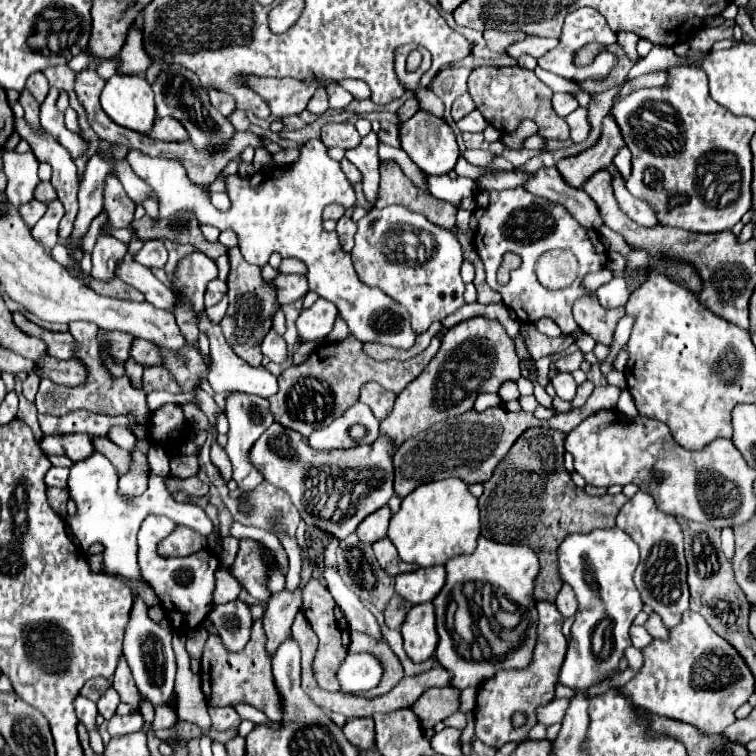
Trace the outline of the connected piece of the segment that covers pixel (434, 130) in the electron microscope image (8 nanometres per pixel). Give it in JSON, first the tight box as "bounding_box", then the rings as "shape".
{"bounding_box":[400,110,460,176],"shape":[[[420,110],[416,116],[412,116],[410,120],[400,124],[400,144],[402,144],[402,150],[412,158],[412,162],[428,176],[448,174],[456,166],[456,160],[460,156],[454,132],[446,124],[446,120],[436,118],[424,110]]]}

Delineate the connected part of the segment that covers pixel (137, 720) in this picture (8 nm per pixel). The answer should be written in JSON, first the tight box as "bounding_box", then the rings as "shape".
{"bounding_box":[108,716,142,736],"shape":[[[112,716],[112,720],[108,722],[108,732],[110,736],[126,736],[138,732],[142,722],[142,716]]]}

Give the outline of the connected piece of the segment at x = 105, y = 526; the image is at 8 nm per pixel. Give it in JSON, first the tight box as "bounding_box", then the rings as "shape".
{"bounding_box":[66,444,216,580],"shape":[[[152,444],[148,458],[150,458],[150,466],[152,466],[152,476],[150,476],[148,490],[138,498],[118,496],[116,468],[100,452],[94,452],[92,456],[88,456],[80,462],[74,462],[70,468],[70,476],[68,476],[68,490],[70,490],[72,500],[78,506],[78,512],[74,516],[68,515],[66,518],[68,535],[80,546],[85,546],[85,542],[104,544],[104,568],[108,572],[116,572],[120,576],[138,578],[138,580],[140,580],[140,572],[138,572],[138,564],[136,564],[136,534],[146,516],[150,516],[150,514],[168,516],[176,524],[184,524],[192,530],[200,532],[204,538],[210,538],[216,530],[212,520],[206,516],[206,512],[200,506],[180,504],[166,490],[164,480],[166,480],[166,476],[170,476],[170,462],[166,458],[166,450],[160,444]]]}

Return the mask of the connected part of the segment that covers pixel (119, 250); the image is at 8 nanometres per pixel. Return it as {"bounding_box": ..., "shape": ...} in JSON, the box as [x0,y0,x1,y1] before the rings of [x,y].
{"bounding_box":[92,222,128,280],"shape":[[[108,222],[100,228],[96,246],[92,250],[92,276],[98,278],[98,280],[110,280],[110,278],[114,278],[112,276],[112,268],[128,252],[128,246],[124,242],[116,240],[112,234],[108,234],[104,230],[106,226],[108,226]]]}

